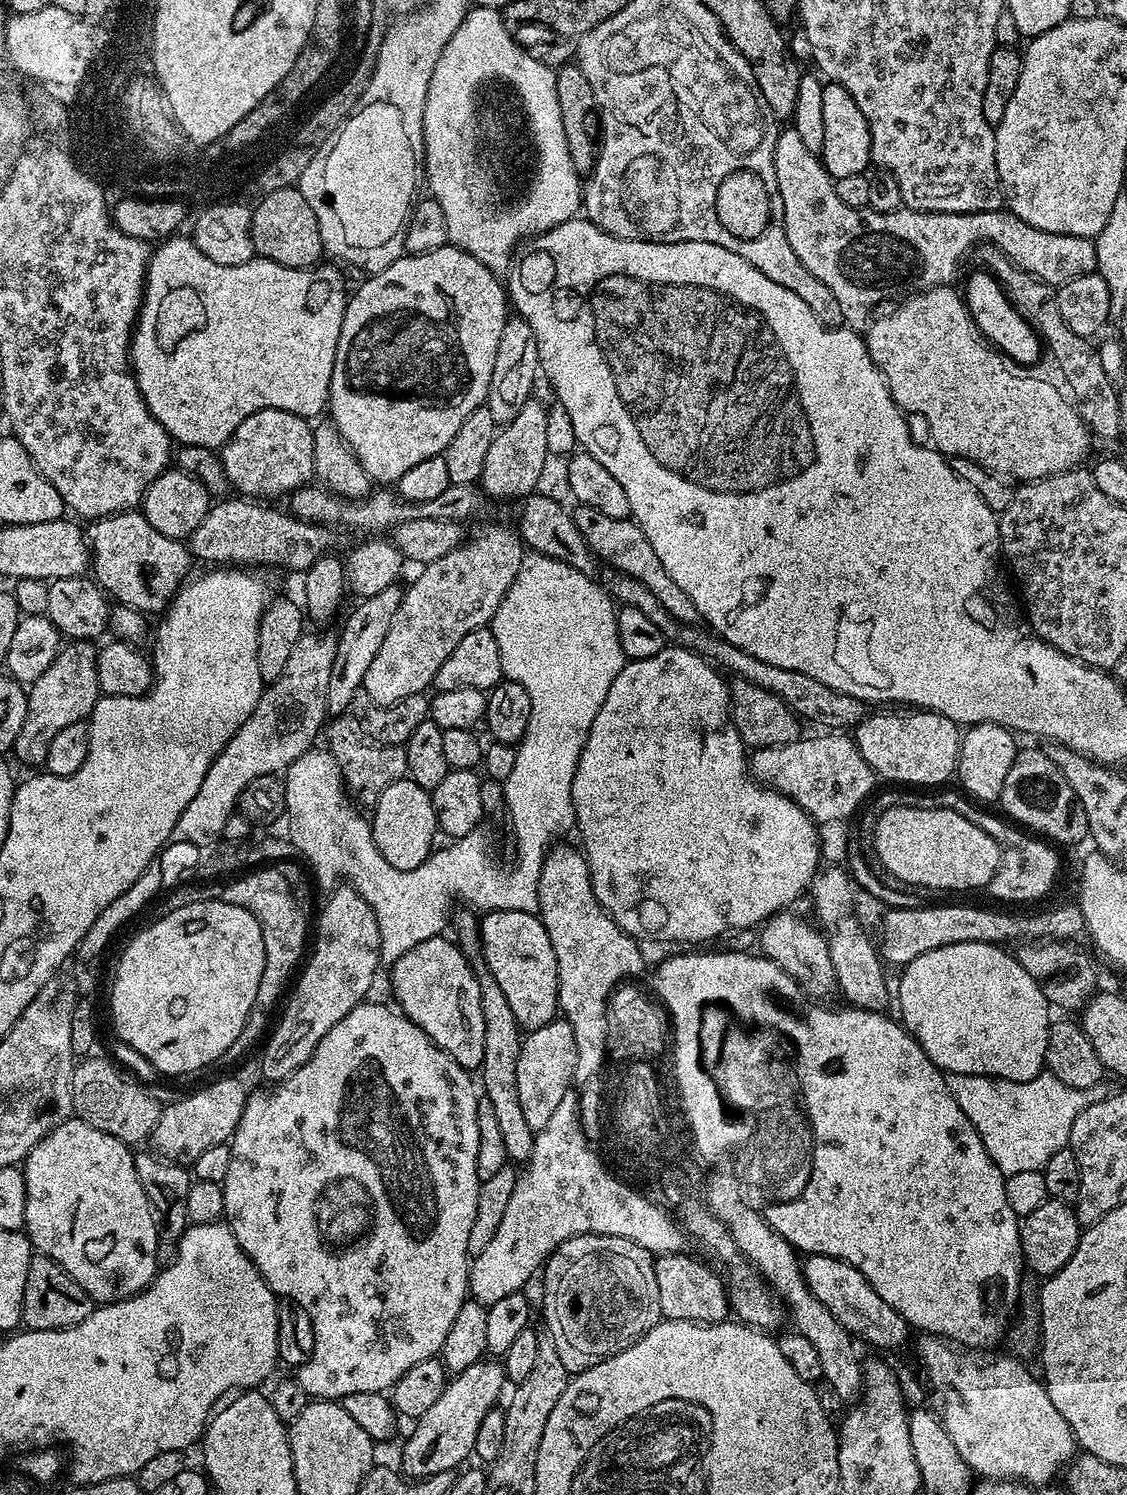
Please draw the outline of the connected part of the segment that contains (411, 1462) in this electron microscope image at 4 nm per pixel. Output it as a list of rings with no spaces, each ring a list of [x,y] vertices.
[[[488,1358],[480,1359],[449,1379],[448,1385],[442,1390],[442,1398],[438,1398],[438,1402],[434,1402],[426,1414],[418,1417],[417,1424],[420,1425],[404,1444],[403,1471],[409,1477],[423,1478],[459,1469],[465,1463],[463,1460],[473,1455],[478,1428],[482,1426],[487,1412],[497,1407],[496,1399],[506,1385],[503,1367],[491,1362],[496,1363]]]

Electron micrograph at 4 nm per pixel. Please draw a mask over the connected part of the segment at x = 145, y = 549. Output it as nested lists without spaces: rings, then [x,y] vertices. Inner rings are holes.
[[[143,511],[115,512],[113,516],[101,516],[87,525],[86,539],[90,545],[90,568],[94,579],[117,605],[134,608],[145,614],[160,614],[167,609],[171,599],[180,591],[180,585],[189,579],[193,571],[193,557],[181,541],[172,540],[166,534],[154,530]]]

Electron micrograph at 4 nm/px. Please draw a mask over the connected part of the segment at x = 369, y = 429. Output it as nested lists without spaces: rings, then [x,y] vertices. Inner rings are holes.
[[[451,246],[429,252],[405,254],[390,266],[386,266],[386,270],[369,275],[365,280],[368,281],[356,293],[353,291],[349,295],[342,318],[342,334],[338,338],[338,350],[334,358],[332,385],[328,387],[330,412],[332,408],[330,420],[351,446],[353,454],[358,458],[362,470],[366,470],[368,477],[377,485],[392,486],[418,463],[443,454],[448,449],[450,438],[458,434],[458,426],[462,426],[469,414],[487,401],[490,374],[494,374],[494,358],[498,354],[498,341],[502,339],[502,326],[510,318],[510,297],[497,273],[482,266],[482,262],[478,262],[478,258],[468,252]]]

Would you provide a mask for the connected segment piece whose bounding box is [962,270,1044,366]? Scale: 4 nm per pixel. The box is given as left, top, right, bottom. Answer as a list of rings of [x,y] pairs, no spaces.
[[[981,270],[981,272],[972,273],[965,288],[962,288],[962,295],[968,312],[980,332],[1011,363],[1032,366],[1039,360],[1041,354],[1044,354],[1043,341],[1033,327],[1026,322],[1019,309],[1009,300],[1000,282],[990,272]]]

